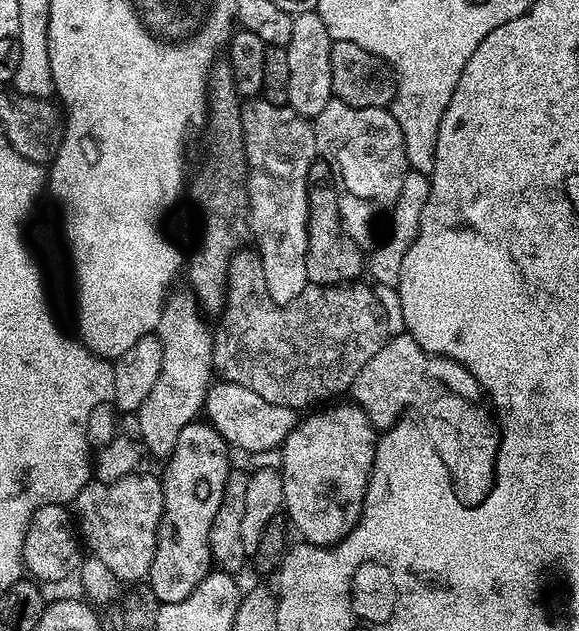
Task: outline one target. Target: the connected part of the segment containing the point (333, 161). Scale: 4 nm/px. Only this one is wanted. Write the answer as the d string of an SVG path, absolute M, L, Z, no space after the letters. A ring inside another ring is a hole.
M332 98L328 106L324 106L324 110L320 110L320 114L313 117L312 123L319 153L328 157L330 172L338 183L336 203L338 214L342 217L342 231L349 239L356 241L359 248L369 249L375 243L374 227L382 215L383 219L393 209L396 198L400 198L400 186L404 186L404 178L408 171L400 122L396 122L390 108L357 108L348 106L340 99Z

